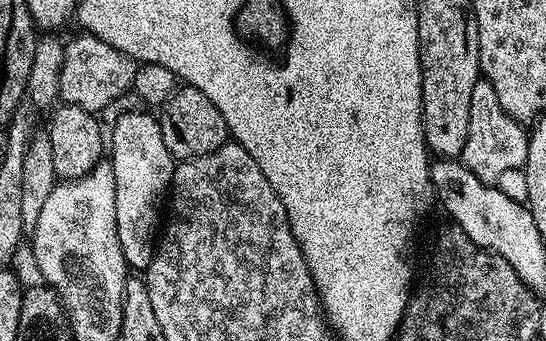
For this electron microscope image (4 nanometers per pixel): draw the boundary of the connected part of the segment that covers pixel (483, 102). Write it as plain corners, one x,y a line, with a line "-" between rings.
481,79
473,87
473,99
469,102
469,139
465,139
461,158
463,166
473,171
477,179
495,183
506,170
523,169
526,166
529,155
528,136
528,130
501,107
491,84

